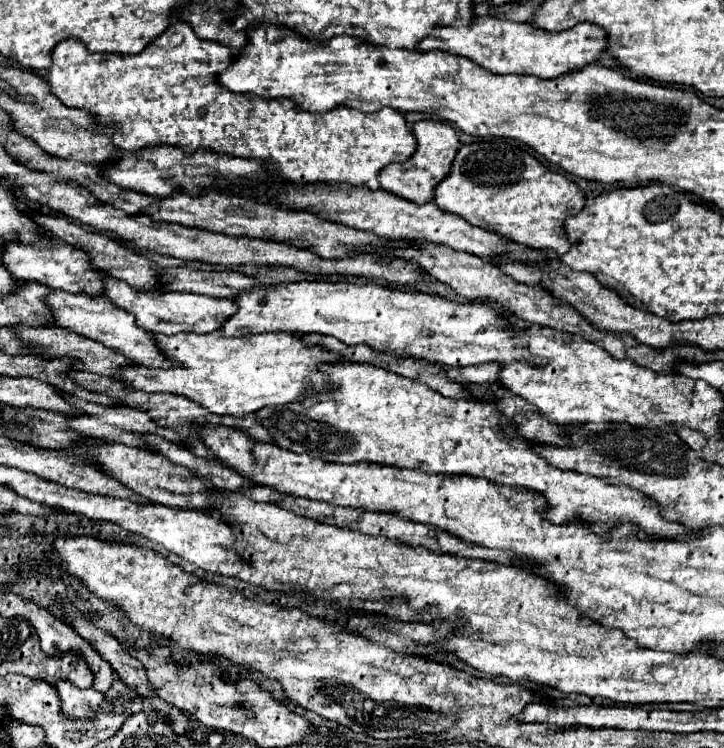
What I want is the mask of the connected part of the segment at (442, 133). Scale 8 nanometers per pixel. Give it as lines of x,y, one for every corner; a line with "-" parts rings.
418,121
418,123
414,123
412,133
416,137
414,155
402,163
386,165
378,173
378,181
384,191
394,193
402,199
408,199
412,203
424,205
424,203
432,201
434,187
440,183
440,179
444,179
444,175
448,175
450,163
460,147
460,139
458,139
458,133
448,123
442,123
442,121

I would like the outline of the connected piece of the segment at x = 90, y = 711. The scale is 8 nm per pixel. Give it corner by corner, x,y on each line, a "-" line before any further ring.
60,683
56,685
56,691
60,695
62,715
72,721
96,719
96,711
100,709
104,701
104,693
94,691
94,689
78,689
78,687
72,687
72,683

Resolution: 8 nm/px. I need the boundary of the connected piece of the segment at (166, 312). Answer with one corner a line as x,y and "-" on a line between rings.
102,275
104,293
112,301
114,307
120,307
136,317
136,325
150,331
150,333
164,333
164,335
176,335
180,331
192,331
192,333
212,333
218,329
230,315
236,313
234,301
228,299
212,299
206,295
194,295
194,293
178,293
178,291
140,291
130,287
124,281
118,281
110,275

